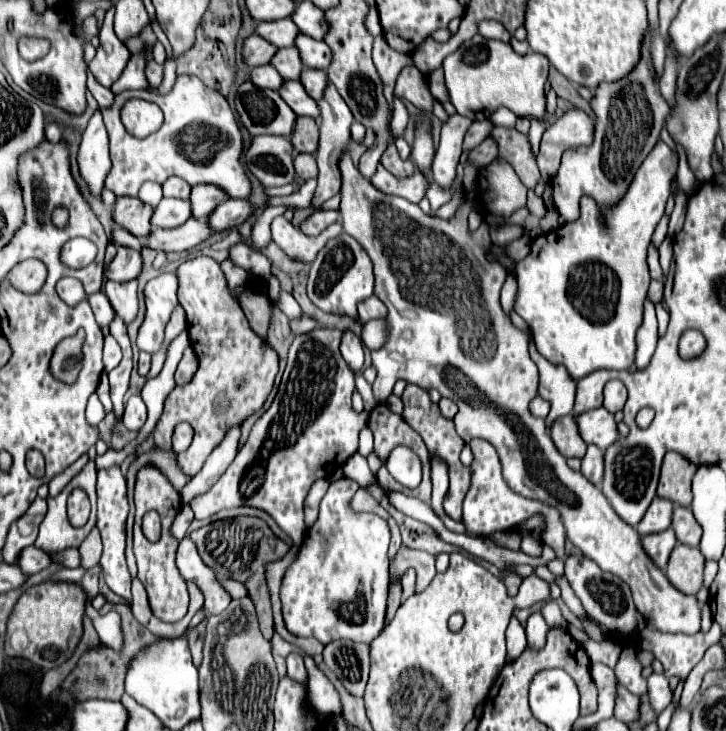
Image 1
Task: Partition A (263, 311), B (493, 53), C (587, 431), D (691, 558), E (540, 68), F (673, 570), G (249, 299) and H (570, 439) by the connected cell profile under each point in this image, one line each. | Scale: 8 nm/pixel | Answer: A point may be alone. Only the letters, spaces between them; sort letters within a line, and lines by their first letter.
A G
B E
C
D F
H

